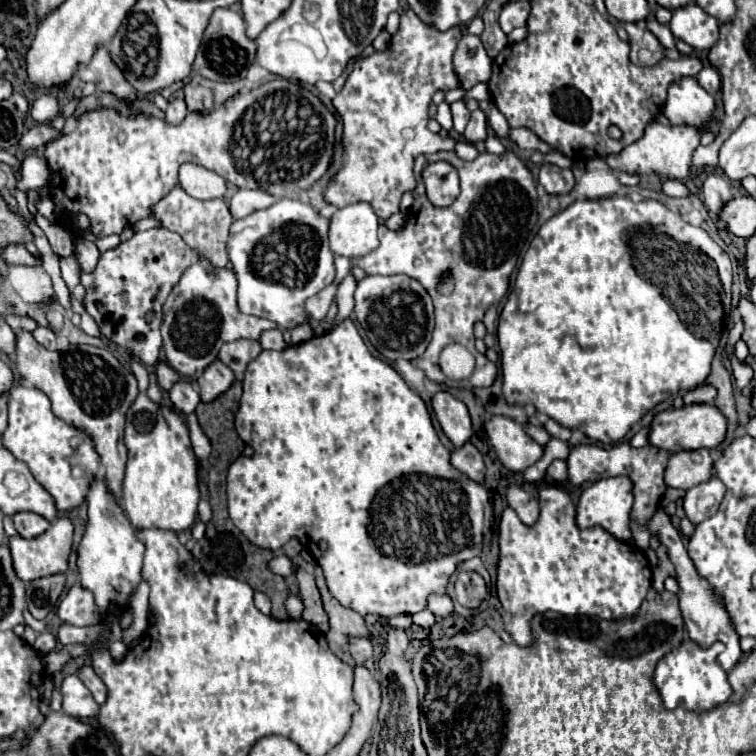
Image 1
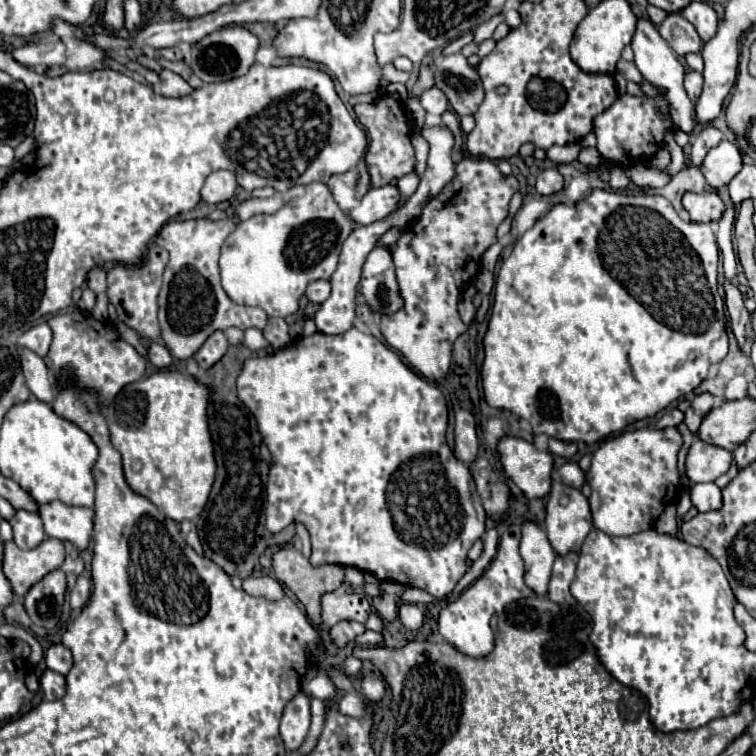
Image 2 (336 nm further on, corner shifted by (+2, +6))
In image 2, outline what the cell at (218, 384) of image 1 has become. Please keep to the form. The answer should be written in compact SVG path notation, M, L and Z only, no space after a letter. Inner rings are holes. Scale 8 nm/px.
M217 331L217 333L209 335L205 345L201 345L201 349L195 353L195 359L197 359L199 367L209 369L211 365L215 365L225 355L227 347L229 347L229 341L227 341L223 331Z

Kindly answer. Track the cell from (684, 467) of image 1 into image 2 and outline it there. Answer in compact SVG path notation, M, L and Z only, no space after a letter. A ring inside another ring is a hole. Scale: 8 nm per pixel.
M695 439L687 453L685 471L693 483L715 481L719 475L729 471L731 461L733 461L733 455L727 449Z

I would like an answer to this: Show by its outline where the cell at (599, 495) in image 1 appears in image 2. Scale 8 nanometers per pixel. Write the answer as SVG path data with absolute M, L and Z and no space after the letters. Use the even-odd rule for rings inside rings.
M553 483L545 515L545 531L553 551L557 555L567 555L571 551L577 553L591 527L591 509L583 493L561 483ZM561 495L569 497L567 505L559 503Z

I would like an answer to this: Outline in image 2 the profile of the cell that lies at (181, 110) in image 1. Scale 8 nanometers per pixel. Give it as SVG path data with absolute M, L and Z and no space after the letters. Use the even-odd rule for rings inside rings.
M161 69L159 77L161 77L161 95L165 95L165 97L185 97L193 91L181 75L177 75L169 69Z

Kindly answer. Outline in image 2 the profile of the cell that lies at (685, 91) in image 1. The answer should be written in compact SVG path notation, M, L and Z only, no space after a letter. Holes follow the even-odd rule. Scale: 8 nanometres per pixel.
M639 19L637 21L637 31L633 35L633 41L631 41L631 49L635 53L635 65L639 69L639 73L649 81L653 83L655 87L661 87L665 89L665 97L669 101L669 107L671 107L671 117L673 117L673 123L677 129L685 131L687 135L693 133L693 119L691 119L691 113L693 113L693 103L689 101L685 89L683 89L683 65L679 61L679 57L673 53L673 49L667 45L667 41L659 35L657 27L649 21L649 19Z

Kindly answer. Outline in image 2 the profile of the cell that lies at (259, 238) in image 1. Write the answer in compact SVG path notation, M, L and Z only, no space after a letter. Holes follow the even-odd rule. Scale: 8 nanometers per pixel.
M311 183L305 187L303 195L295 197L271 215L253 215L237 223L237 229L225 239L221 247L221 285L225 293L239 305L261 307L269 317L287 317L299 309L299 297L305 287L317 279L329 279L337 269L339 253L343 241L355 229L353 219L335 203L331 191L323 183Z

